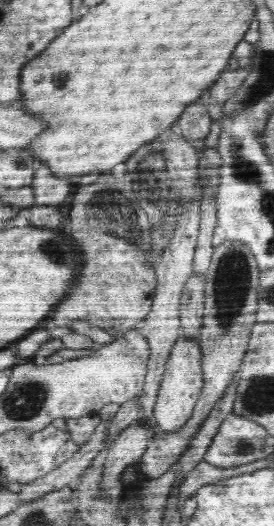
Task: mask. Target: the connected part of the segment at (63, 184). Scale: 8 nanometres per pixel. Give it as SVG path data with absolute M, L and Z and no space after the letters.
M40 165L32 187L36 191L36 205L58 205L70 195L70 181L58 179L46 165Z

